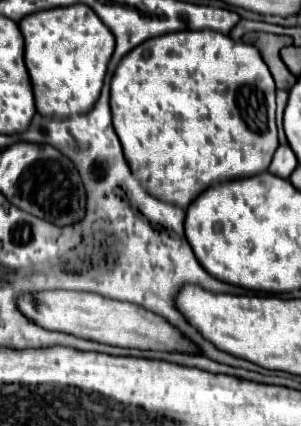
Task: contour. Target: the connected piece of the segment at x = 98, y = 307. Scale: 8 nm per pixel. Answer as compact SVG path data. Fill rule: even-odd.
M41 291L41 293L21 293L17 297L17 309L35 325L69 333L81 339L91 339L115 347L135 347L135 349L155 349L155 351L183 351L197 353L195 345L189 343L181 333L167 325L159 315L123 301L113 301L97 293L85 291Z

